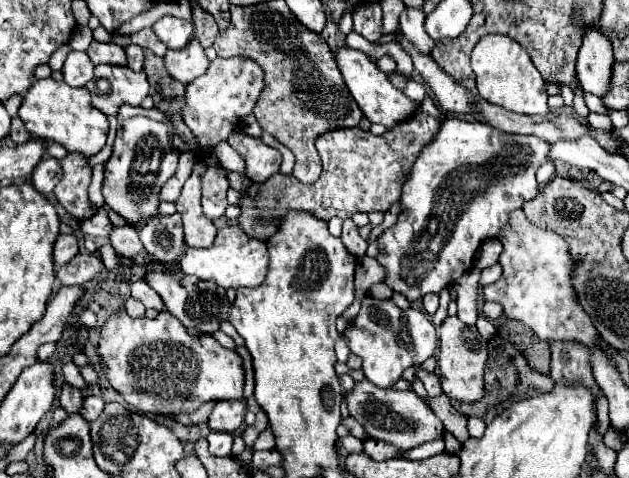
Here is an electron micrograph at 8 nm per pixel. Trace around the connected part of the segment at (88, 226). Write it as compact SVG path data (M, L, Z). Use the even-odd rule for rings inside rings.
M101 208L101 210L91 218L91 220L81 222L81 230L83 230L83 234L97 238L97 242L99 242L99 244L101 244L101 242L109 244L111 228L113 228L113 224L111 224L111 220L109 220L109 216L107 216L107 210L105 210L105 208Z

